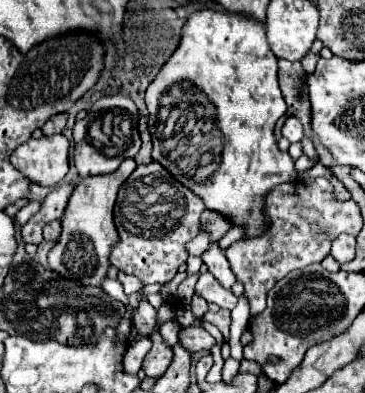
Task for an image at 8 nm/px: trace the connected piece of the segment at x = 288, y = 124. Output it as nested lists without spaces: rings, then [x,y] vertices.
[[[289,116],[289,118],[285,120],[283,136],[285,136],[289,142],[301,142],[301,138],[303,138],[303,128],[301,128],[301,122],[299,122],[297,116]]]

